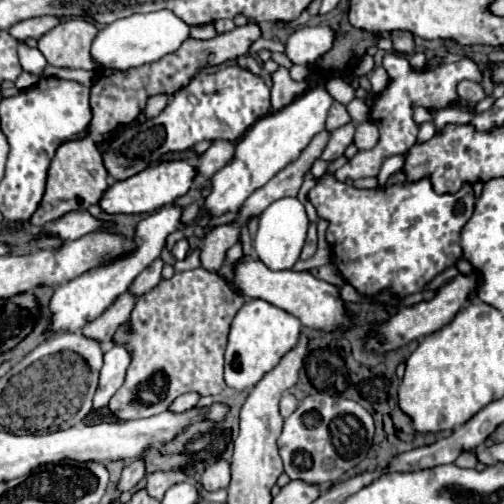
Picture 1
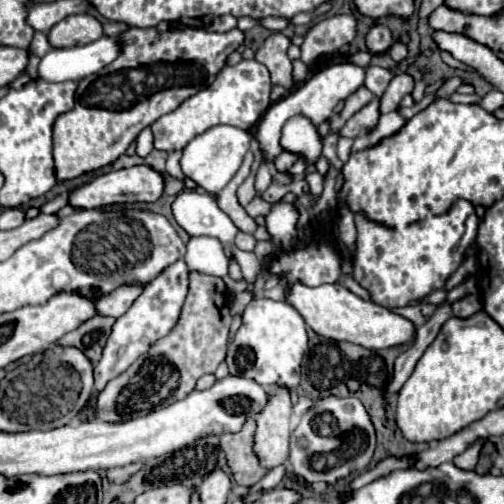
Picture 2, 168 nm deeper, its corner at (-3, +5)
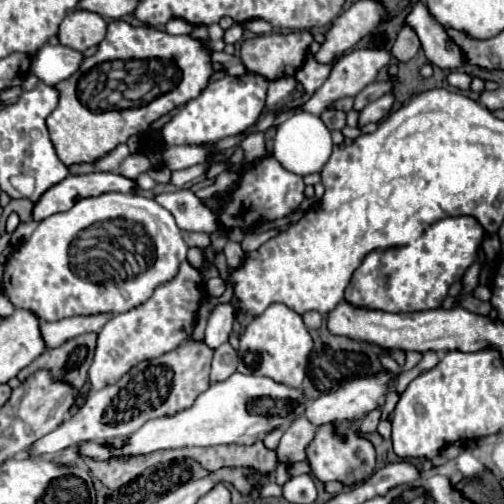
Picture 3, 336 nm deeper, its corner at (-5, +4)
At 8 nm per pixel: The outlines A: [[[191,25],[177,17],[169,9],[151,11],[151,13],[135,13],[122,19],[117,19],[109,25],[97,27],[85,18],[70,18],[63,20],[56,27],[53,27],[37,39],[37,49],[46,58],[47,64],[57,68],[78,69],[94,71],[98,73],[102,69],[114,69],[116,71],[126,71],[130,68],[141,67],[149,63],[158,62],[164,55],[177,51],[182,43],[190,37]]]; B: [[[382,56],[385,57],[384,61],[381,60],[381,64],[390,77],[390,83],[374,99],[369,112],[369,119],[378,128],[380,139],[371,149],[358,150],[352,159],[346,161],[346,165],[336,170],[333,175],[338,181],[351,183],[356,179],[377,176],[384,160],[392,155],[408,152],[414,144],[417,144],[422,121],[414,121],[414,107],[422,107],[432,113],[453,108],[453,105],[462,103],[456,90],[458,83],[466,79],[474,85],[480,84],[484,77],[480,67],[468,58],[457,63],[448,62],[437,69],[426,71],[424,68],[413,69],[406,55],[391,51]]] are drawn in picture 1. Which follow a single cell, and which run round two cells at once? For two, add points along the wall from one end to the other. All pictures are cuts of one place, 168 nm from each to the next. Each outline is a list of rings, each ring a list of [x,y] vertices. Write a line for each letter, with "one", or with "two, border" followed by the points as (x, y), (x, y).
A: two, border (100, 27), (91, 42), (90, 54), (102, 68)
B: one

